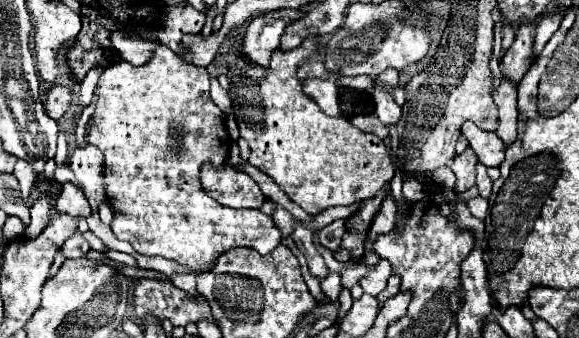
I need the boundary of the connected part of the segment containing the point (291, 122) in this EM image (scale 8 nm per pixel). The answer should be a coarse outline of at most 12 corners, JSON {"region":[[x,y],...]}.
{"region":[[225,54],[249,164],[311,216],[395,174],[381,138],[329,118],[295,72]]}

